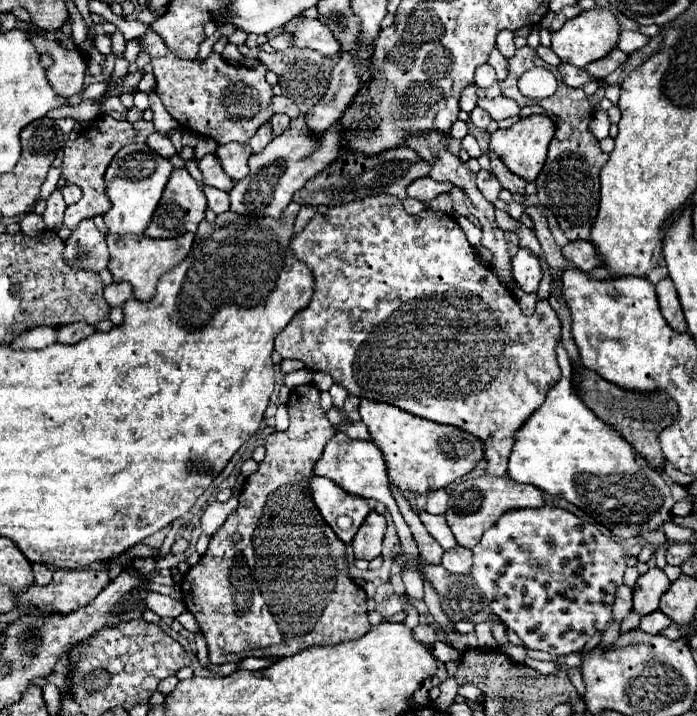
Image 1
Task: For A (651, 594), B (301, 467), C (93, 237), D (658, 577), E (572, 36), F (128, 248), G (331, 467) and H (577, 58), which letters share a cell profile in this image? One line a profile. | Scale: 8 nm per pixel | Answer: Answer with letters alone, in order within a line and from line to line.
A D
B
C
E H
F
G

